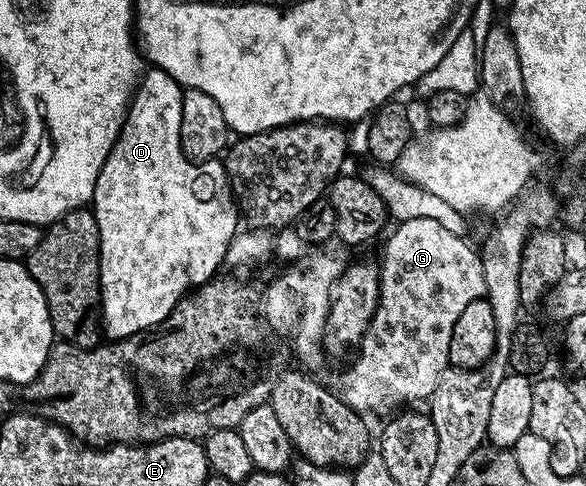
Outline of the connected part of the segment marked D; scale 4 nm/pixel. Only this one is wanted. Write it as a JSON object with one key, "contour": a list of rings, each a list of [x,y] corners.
{"contour":[[[149,69],[142,74],[134,90],[133,98],[129,100],[129,109],[125,113],[125,123],[121,127],[121,132],[117,134],[117,140],[107,157],[107,161],[103,161],[103,169],[99,173],[99,181],[95,185],[95,193],[91,200],[91,210],[99,225],[99,241],[101,242],[99,318],[104,334],[113,341],[127,339],[130,335],[140,335],[141,332],[156,327],[157,324],[167,318],[175,309],[175,305],[190,289],[209,282],[220,272],[217,270],[222,270],[227,249],[234,237],[239,234],[239,226],[237,227],[237,223],[239,224],[237,200],[233,197],[233,190],[225,172],[224,162],[220,158],[215,158],[208,159],[206,163],[194,163],[183,153],[181,134],[179,133],[181,110],[183,109],[182,94],[183,88],[181,84],[176,83],[165,71]]]}

